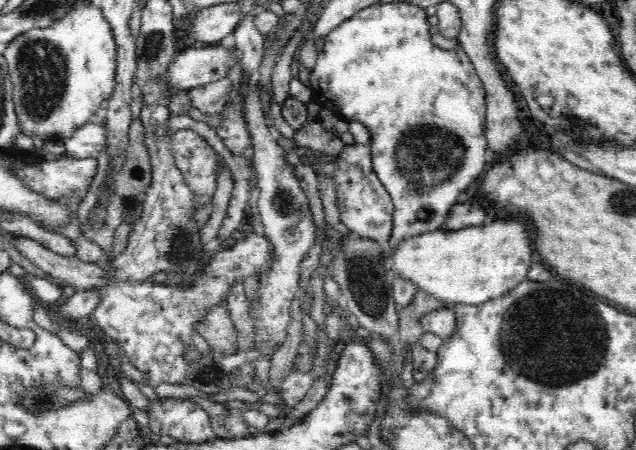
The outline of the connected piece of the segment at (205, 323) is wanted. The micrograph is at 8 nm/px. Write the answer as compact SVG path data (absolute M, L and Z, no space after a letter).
M227 298L216 303L204 317L193 324L193 329L202 336L211 349L220 355L236 355L241 351L240 334L232 319Z

